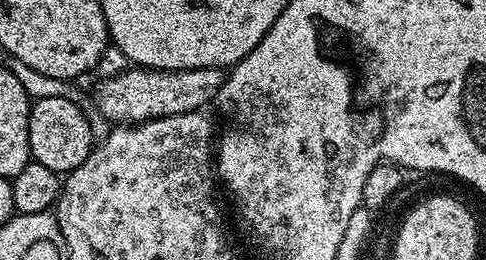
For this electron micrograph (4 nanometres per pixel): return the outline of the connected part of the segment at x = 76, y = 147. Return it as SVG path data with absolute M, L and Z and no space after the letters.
M42 96L33 101L28 118L28 142L33 163L48 166L48 170L68 174L88 158L93 150L96 137L90 129L90 120L82 108L66 96Z

